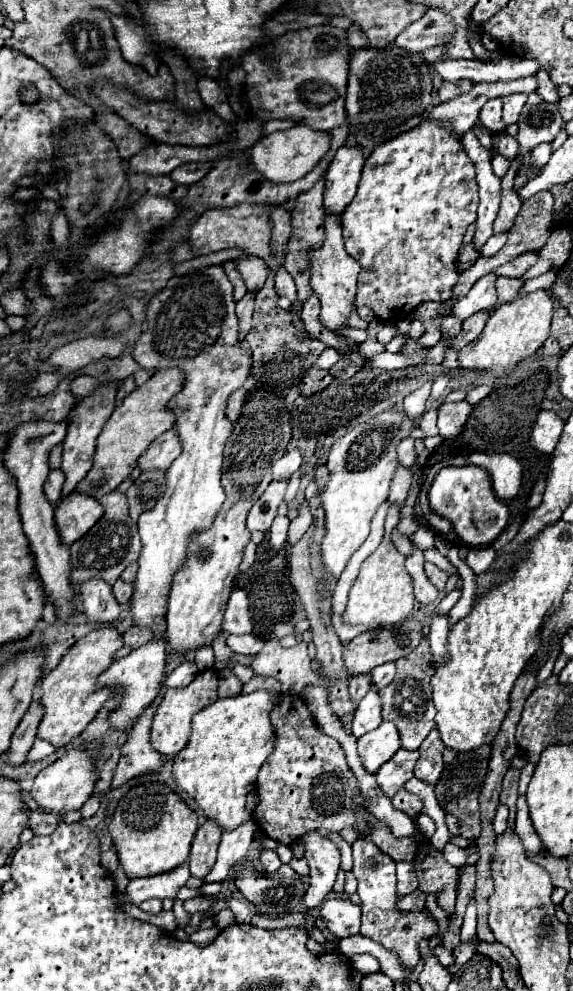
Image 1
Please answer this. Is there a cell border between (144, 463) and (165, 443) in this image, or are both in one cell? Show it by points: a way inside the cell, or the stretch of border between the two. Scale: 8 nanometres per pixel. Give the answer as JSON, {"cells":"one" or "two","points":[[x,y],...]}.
{"cells":"one","points":[[159,459]]}

